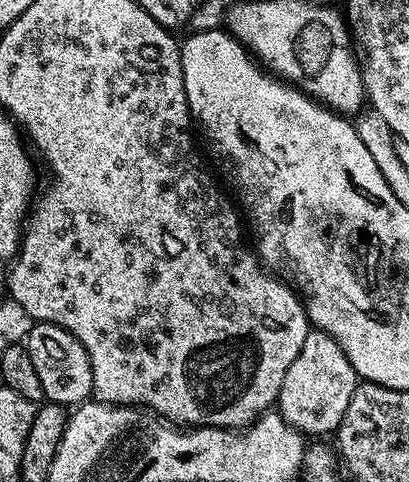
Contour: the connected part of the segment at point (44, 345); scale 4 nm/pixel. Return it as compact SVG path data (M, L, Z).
M35 323L24 341L32 362L36 365L36 374L40 374L42 395L49 403L63 406L77 406L91 399L92 366L84 346L68 330L55 324Z

